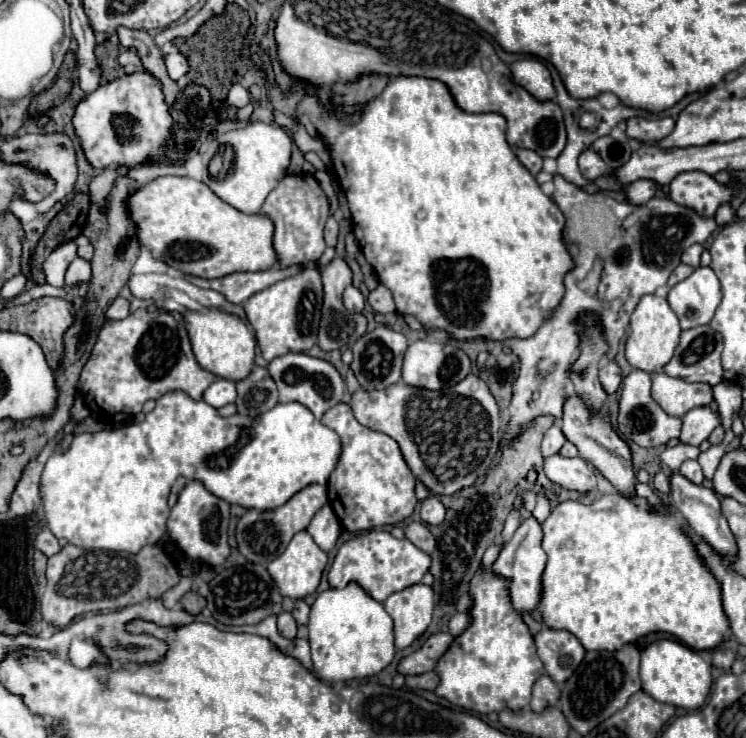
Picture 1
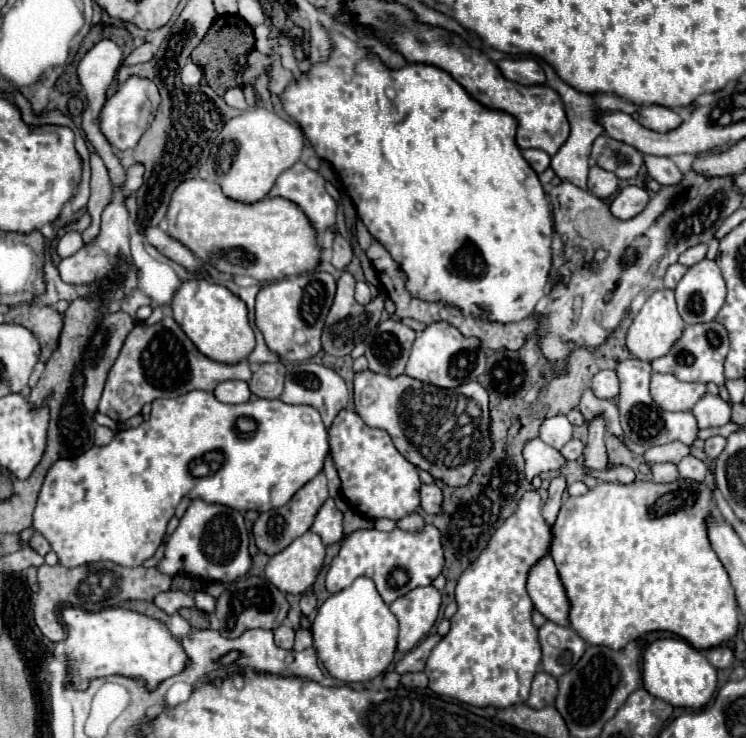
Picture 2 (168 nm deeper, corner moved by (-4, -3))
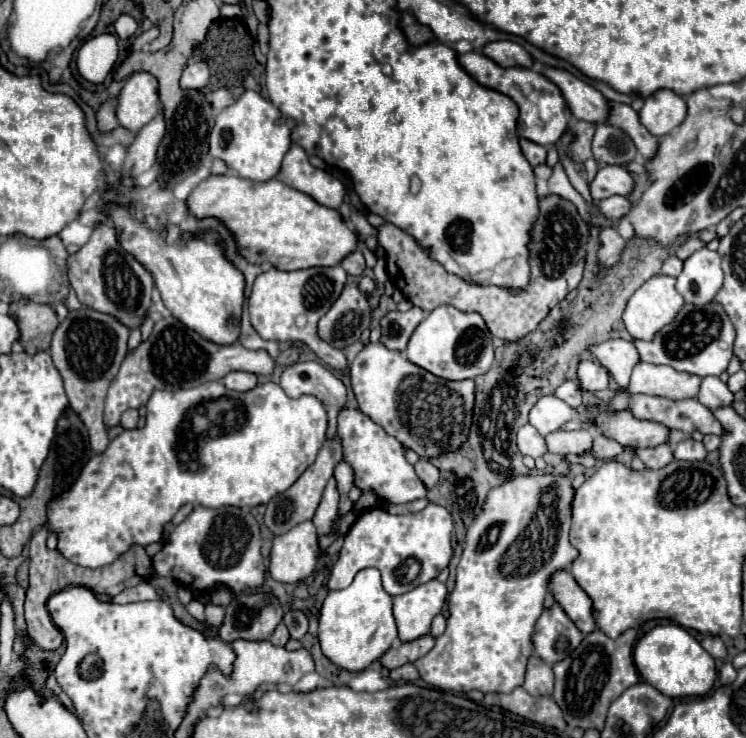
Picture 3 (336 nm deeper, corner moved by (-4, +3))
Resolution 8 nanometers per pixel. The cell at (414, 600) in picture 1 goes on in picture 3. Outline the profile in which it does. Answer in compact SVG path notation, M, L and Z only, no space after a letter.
M430 580L414 590L394 598L394 618L398 624L398 638L402 642L416 640L430 632L430 622L440 614L448 590L442 582Z

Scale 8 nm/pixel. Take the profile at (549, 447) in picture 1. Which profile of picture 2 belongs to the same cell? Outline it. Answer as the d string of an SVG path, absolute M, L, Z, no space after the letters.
M564 414L550 416L540 426L540 440L548 446L560 450L568 440L572 440L572 424Z

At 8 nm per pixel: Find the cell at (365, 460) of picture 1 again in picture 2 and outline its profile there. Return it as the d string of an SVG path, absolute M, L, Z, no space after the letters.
M344 410L336 416L328 434L332 458L342 480L342 496L358 514L372 520L400 520L420 506L420 478L416 466L396 450L388 432L370 428L356 412Z

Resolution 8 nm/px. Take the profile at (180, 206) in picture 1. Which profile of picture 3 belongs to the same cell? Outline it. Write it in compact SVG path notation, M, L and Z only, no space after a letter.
M226 172L222 176L208 176L202 180L186 198L188 210L192 210L192 216L196 218L218 218L236 240L238 254L252 264L272 264L278 270L290 272L290 270L302 270L312 266L336 266L340 260L356 250L356 236L348 230L346 222L340 218L338 210L330 210L326 206L320 206L316 200L312 200L308 194L302 194L290 186L284 186L280 180L272 178L268 182L252 182L246 178L240 178L232 172Z

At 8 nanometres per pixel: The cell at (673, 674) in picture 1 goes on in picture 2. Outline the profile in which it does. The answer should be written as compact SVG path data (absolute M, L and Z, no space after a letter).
M660 638L644 650L642 680L644 680L644 688L652 696L672 706L702 708L710 702L716 690L716 668L712 668L712 664L708 664L708 660L696 648L692 648L686 640Z

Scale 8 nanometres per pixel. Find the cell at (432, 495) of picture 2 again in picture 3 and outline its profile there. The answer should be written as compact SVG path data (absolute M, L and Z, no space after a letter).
M420 458L420 462L414 468L416 468L418 478L424 482L428 490L432 490L438 484L438 468L432 462L428 462L426 458Z

